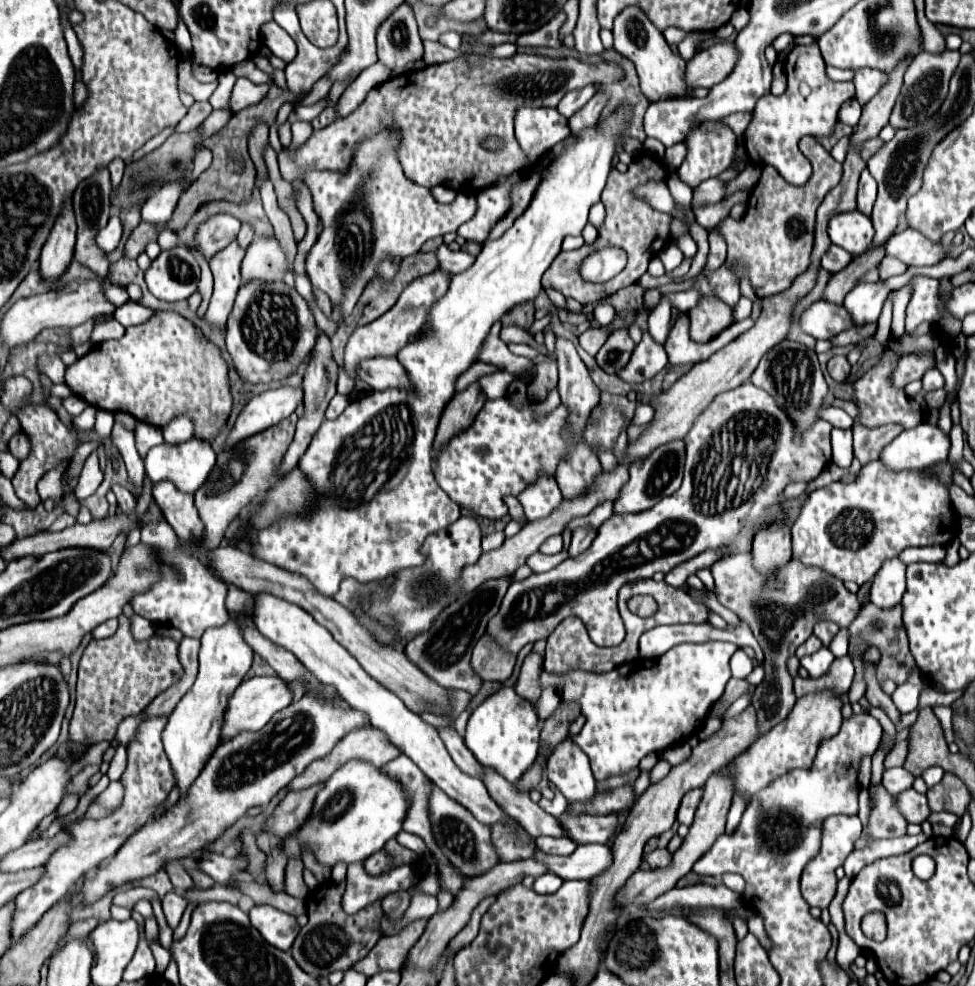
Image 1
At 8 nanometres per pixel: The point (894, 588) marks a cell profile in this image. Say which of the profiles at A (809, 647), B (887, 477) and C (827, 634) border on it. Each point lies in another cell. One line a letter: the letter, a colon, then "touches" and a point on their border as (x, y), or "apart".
A: apart
B: touches (882, 565)
C: apart

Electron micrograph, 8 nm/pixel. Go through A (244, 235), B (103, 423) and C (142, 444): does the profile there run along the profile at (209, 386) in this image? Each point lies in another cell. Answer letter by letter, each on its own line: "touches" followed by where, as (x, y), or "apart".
A: apart
B: touches (105, 410)
C: touches (148, 423)

